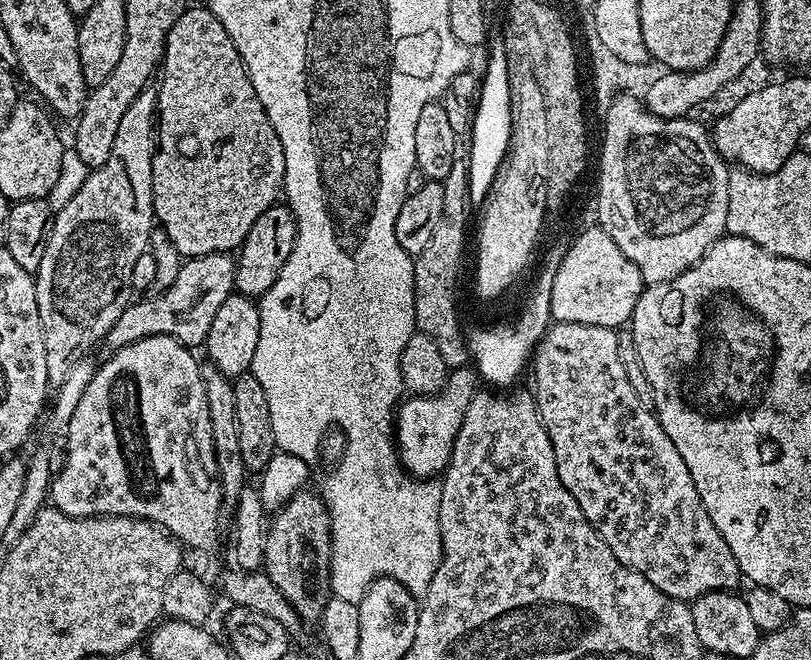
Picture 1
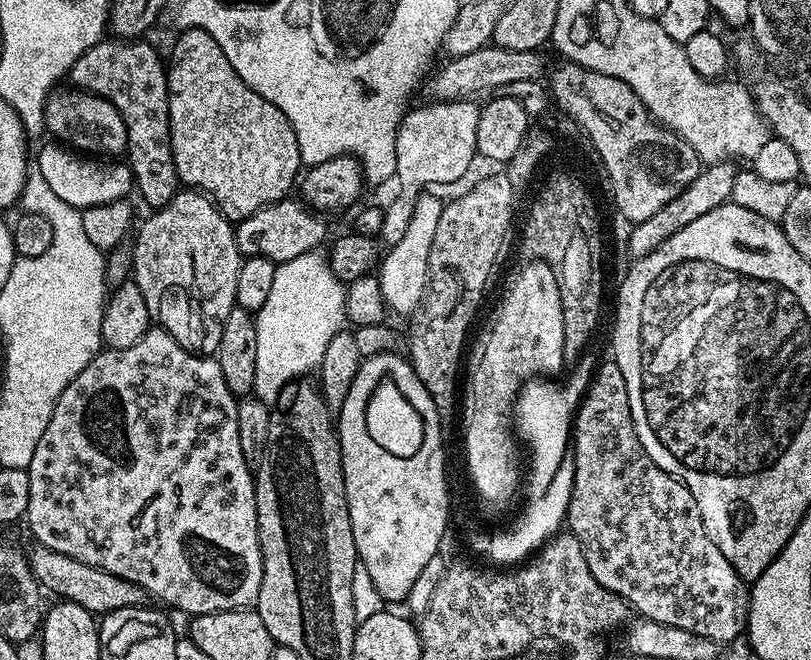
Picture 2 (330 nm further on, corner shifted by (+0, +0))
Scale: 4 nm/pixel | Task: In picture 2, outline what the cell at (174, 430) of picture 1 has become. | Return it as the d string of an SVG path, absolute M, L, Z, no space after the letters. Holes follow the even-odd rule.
M159 326L149 327L148 333L134 346L125 348L108 348L101 350L93 360L81 370L72 382L62 391L61 397L58 398L57 405L54 406L53 414L48 422L43 425L42 431L37 435L33 457L30 458L28 466L28 477L30 478L30 502L26 513L28 528L37 536L39 543L50 550L58 550L58 554L66 554L78 562L86 562L95 568L106 570L115 576L126 578L145 588L147 593L154 592L158 596L169 596L170 599L176 600L176 604L184 612L192 612L193 617L205 616L207 612L225 612L235 608L251 609L258 598L258 590L262 586L262 550L260 549L260 535L258 534L258 518L256 517L256 485L254 483L254 474L248 470L250 462L245 458L242 452L242 443L239 442L239 410L237 408L237 397L232 395L232 391L226 386L226 378L222 374L220 364L214 358L207 356L198 356L195 352L187 352L181 344L168 332Z

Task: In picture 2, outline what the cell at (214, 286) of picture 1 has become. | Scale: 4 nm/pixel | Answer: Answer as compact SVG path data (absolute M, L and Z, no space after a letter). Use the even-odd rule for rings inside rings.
M290 198L267 204L250 218L235 225L236 246L241 257L261 256L273 264L285 264L302 254L319 249L324 240L324 224L317 215L309 214L307 209L294 204Z

